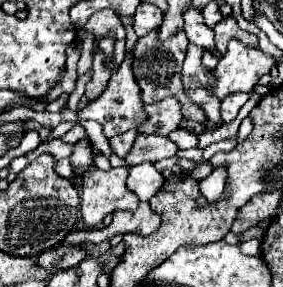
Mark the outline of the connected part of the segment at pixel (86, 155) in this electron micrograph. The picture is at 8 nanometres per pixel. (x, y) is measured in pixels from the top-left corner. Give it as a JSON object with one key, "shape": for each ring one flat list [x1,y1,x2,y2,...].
{"shape":[[84,136,82,140,78,140,74,144,74,152,70,154,70,164,72,164,73,170,80,170,78,176,74,178,76,185,82,184,82,170,86,170,86,166,90,166,92,162,92,146,90,146,90,138]]}

